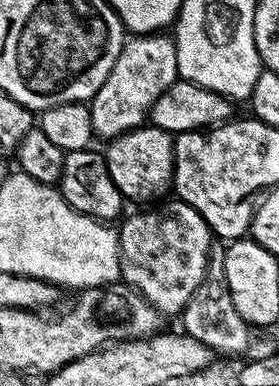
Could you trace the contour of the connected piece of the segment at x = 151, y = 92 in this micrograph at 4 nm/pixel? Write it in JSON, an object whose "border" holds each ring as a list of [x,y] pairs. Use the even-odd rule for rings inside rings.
{"border":[[[167,33],[138,34],[124,43],[110,76],[91,98],[92,133],[97,139],[111,140],[130,133],[149,121],[154,100],[178,81],[178,56],[175,41]],[[168,37],[168,38],[167,38]]]}

